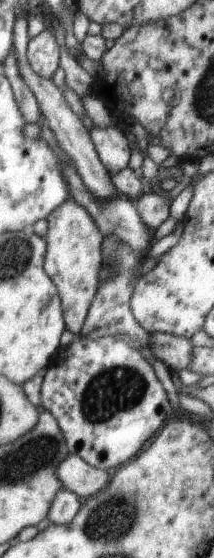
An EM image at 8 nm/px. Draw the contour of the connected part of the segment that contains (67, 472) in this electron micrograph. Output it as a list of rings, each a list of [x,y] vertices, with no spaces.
[[[69,455],[57,465],[55,477],[61,481],[61,487],[76,493],[81,500],[97,495],[111,481],[107,470],[97,469],[77,455]]]

